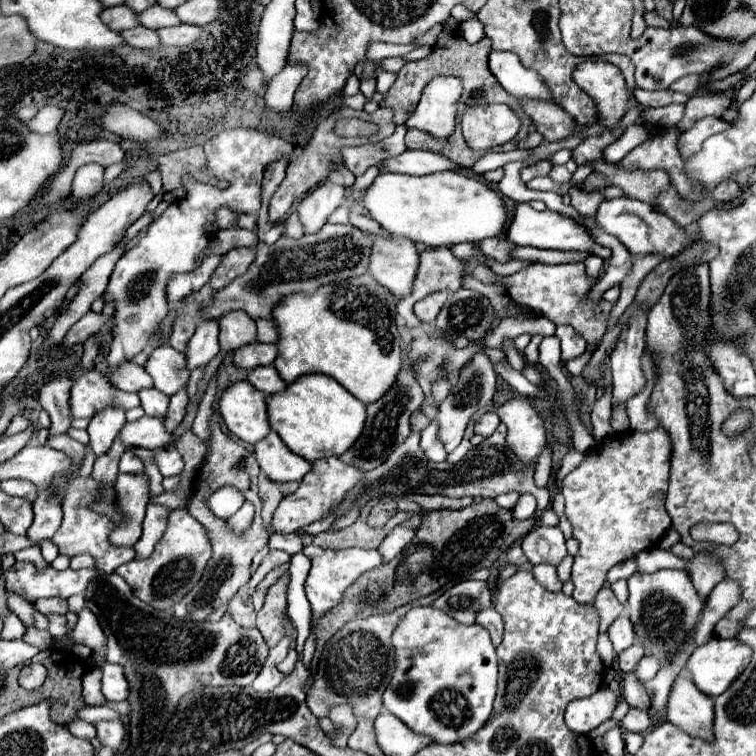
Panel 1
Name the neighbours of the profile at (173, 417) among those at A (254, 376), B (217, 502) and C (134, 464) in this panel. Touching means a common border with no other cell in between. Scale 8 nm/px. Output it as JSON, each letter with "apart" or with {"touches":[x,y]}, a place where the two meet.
{"A":"apart","B":"apart","C":"apart"}

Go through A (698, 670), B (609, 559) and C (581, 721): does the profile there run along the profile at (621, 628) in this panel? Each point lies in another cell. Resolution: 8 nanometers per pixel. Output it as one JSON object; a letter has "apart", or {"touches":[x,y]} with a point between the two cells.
{"A":"apart","B":"apart","C":"apart"}

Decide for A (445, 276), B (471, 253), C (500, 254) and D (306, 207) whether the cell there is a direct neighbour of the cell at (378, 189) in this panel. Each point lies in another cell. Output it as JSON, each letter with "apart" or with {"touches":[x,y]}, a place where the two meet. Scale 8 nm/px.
{"A":{"touches":[438,247]},"B":{"touches":[462,242]},"C":{"touches":[484,239]},"D":"apart"}

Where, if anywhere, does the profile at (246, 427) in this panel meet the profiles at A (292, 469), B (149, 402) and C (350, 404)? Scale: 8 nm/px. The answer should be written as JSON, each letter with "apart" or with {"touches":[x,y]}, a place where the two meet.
{"A":{"touches":[263,438]},"B":"apart","C":{"touches":[267,413]}}

